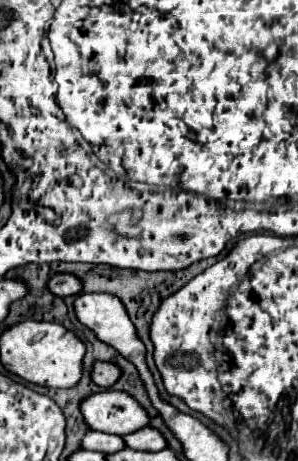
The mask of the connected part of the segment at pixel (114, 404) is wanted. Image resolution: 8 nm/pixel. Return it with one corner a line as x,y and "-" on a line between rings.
103,390
89,396
89,400
81,404
81,412
91,430
119,436
137,432
151,420
147,410
123,390

